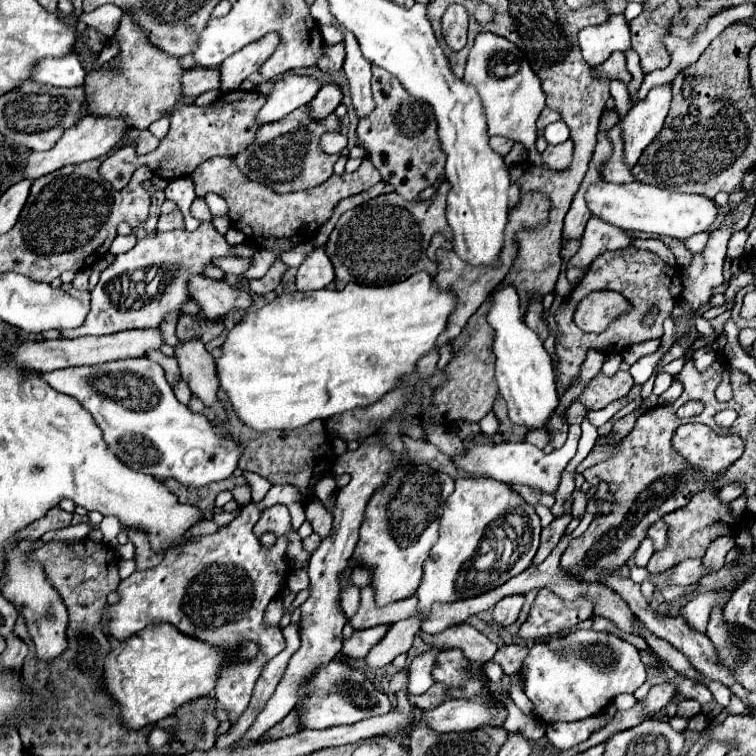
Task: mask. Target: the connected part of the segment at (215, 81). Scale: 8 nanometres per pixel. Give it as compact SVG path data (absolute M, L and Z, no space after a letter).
M190 68L182 76L182 96L200 96L206 90L220 90L218 68Z

